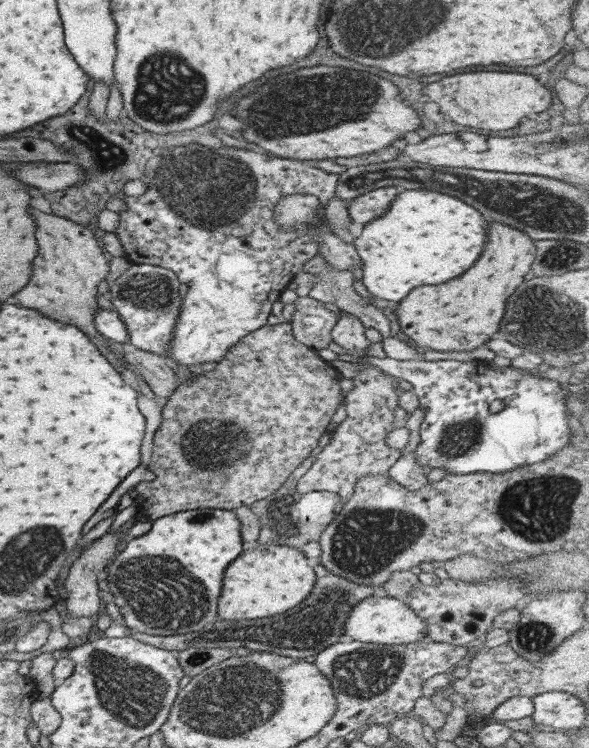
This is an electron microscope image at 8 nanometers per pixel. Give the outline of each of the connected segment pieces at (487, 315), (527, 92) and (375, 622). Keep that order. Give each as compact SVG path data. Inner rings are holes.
M491 222L487 228L487 242L479 260L469 266L459 278L439 286L413 288L394 308L400 331L416 346L439 351L473 350L498 331L499 318L505 312L505 298L515 292L532 266L535 247L526 234L516 228Z
M467 72L441 78L423 88L423 97L437 104L439 112L449 121L473 129L504 131L517 126L527 114L543 112L551 104L551 94L537 83L536 74L516 72Z
M370 597L364 598L357 602L356 605L351 607L351 612L345 618L345 624L343 624L343 633L345 638L349 637L351 641L358 641L363 643L370 643L375 645L399 645L409 644L415 642L421 642L425 640L425 623L423 619L415 615L411 609L405 603L405 600L393 597Z

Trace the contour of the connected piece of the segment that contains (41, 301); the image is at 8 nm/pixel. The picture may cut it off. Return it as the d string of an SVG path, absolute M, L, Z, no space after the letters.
M29 208L29 214L35 222L35 238L37 238L37 254L33 258L31 276L13 300L17 298L19 306L37 310L47 318L57 322L65 322L77 326L83 334L89 334L91 342L97 348L105 348L107 342L95 332L92 318L98 311L95 286L109 272L109 262L105 259L104 249L99 247L97 240L86 226L74 223L66 218L47 216L35 208Z

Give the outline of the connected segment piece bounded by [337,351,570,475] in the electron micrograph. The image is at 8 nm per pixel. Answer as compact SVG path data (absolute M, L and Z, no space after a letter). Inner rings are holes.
M338 351L337 356L337 359L346 362L372 364L397 380L409 382L418 398L419 408L424 412L419 425L420 441L413 451L416 461L423 468L445 468L447 473L460 475L507 473L523 464L544 461L567 444L564 400L570 392L562 389L555 380L538 377L534 371L520 370L510 365L488 369L483 361L424 361L419 358L402 361L373 356L355 358Z

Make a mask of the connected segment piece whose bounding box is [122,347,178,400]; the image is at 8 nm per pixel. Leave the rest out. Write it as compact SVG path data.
M135 347L131 348L129 352L123 353L122 358L125 358L128 364L138 370L139 375L154 395L167 400L168 396L177 388L175 371L166 357L160 357L158 354Z

